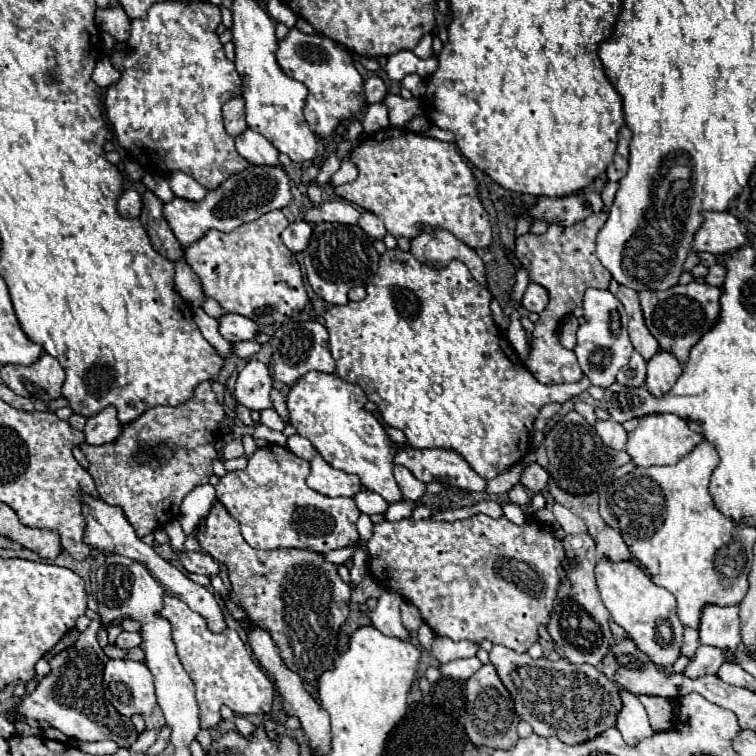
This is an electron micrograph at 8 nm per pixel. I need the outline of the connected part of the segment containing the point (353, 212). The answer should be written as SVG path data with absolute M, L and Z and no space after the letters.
M329 200L321 206L311 206L305 210L305 222L341 222L355 224L361 212L343 200Z

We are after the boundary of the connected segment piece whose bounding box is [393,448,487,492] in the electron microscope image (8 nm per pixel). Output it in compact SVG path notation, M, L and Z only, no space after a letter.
M399 450L395 464L411 470L421 482L447 482L473 492L485 492L487 480L481 478L467 460L453 450Z

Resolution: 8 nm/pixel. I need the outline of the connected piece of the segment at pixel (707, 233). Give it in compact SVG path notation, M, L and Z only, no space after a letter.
M701 212L703 224L695 232L693 250L723 256L747 244L747 228L729 212Z

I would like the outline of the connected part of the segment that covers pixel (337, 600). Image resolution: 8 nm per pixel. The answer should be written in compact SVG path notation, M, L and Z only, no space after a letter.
M213 502L209 516L205 518L205 526L197 528L197 540L201 548L211 554L219 564L227 566L227 574L231 580L233 596L239 604L243 604L245 612L249 612L255 624L261 624L271 632L273 642L281 650L281 658L285 664L297 672L305 682L317 680L321 672L333 666L337 658L337 634L341 624L347 620L349 614L349 594L351 586L341 580L337 574L337 566L327 562L323 554L311 550L297 550L297 548L275 548L275 550L255 550L251 548L245 538L241 536L239 522L225 510L221 502Z

